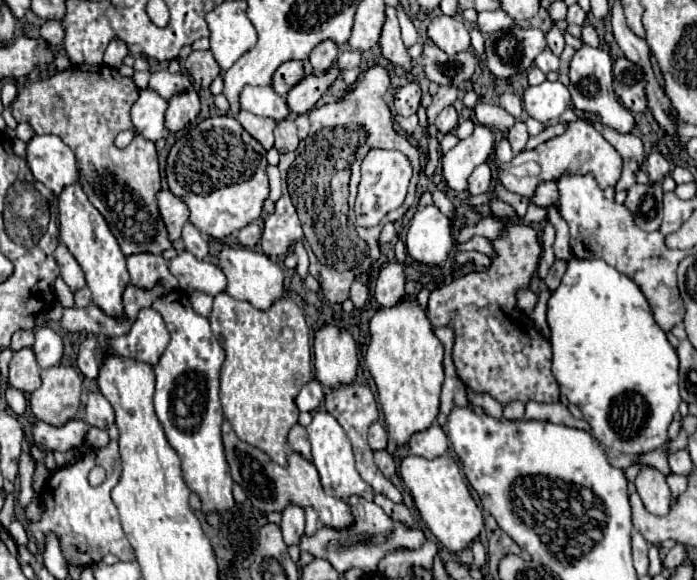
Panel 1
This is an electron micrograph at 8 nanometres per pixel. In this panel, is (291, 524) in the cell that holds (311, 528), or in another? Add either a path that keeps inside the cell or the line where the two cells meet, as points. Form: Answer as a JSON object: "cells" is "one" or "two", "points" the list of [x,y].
{"cells":"two","points":[[304,509],[306,517],[304,533]]}

